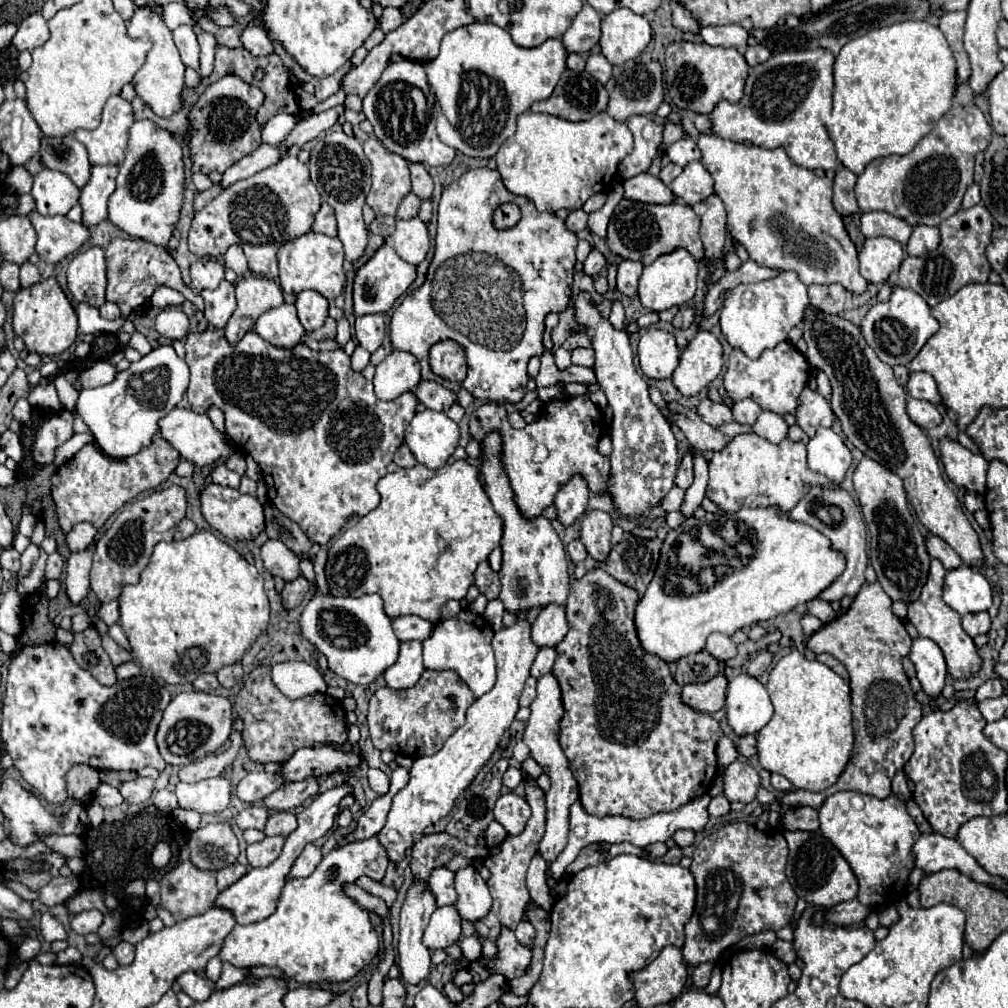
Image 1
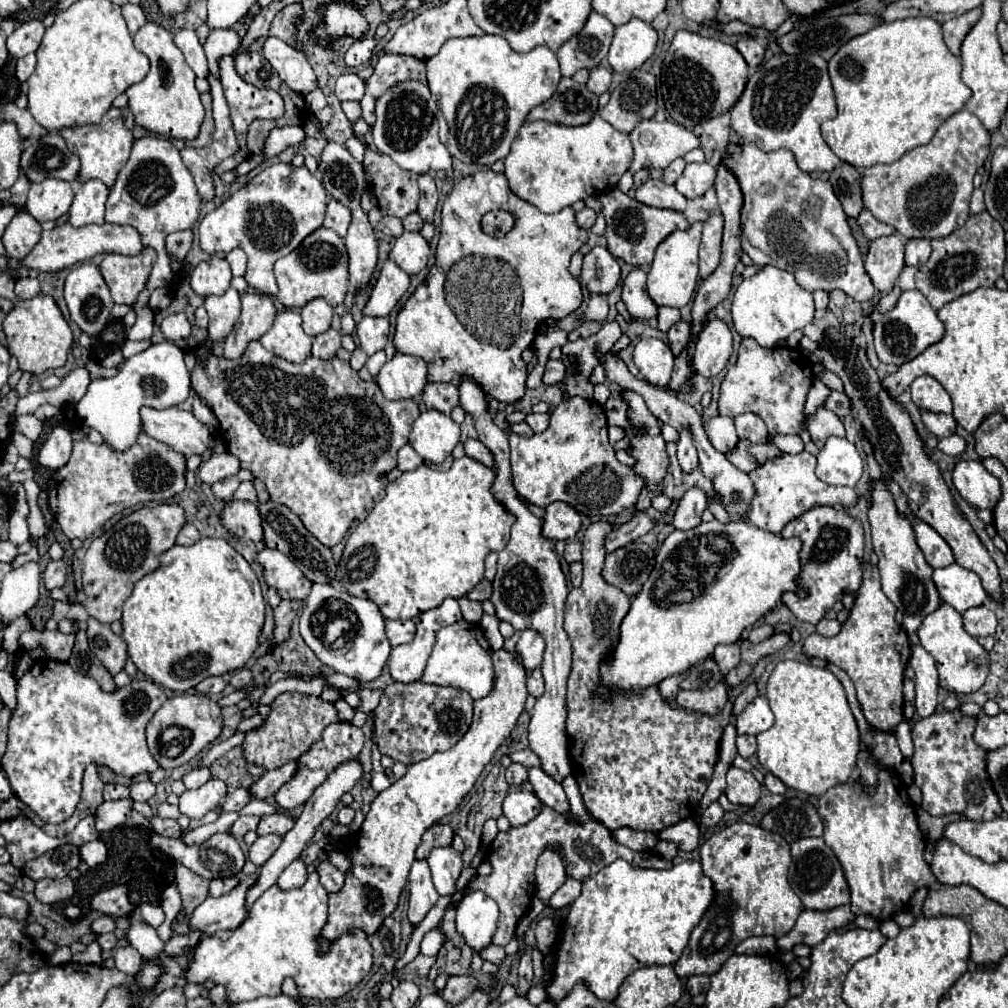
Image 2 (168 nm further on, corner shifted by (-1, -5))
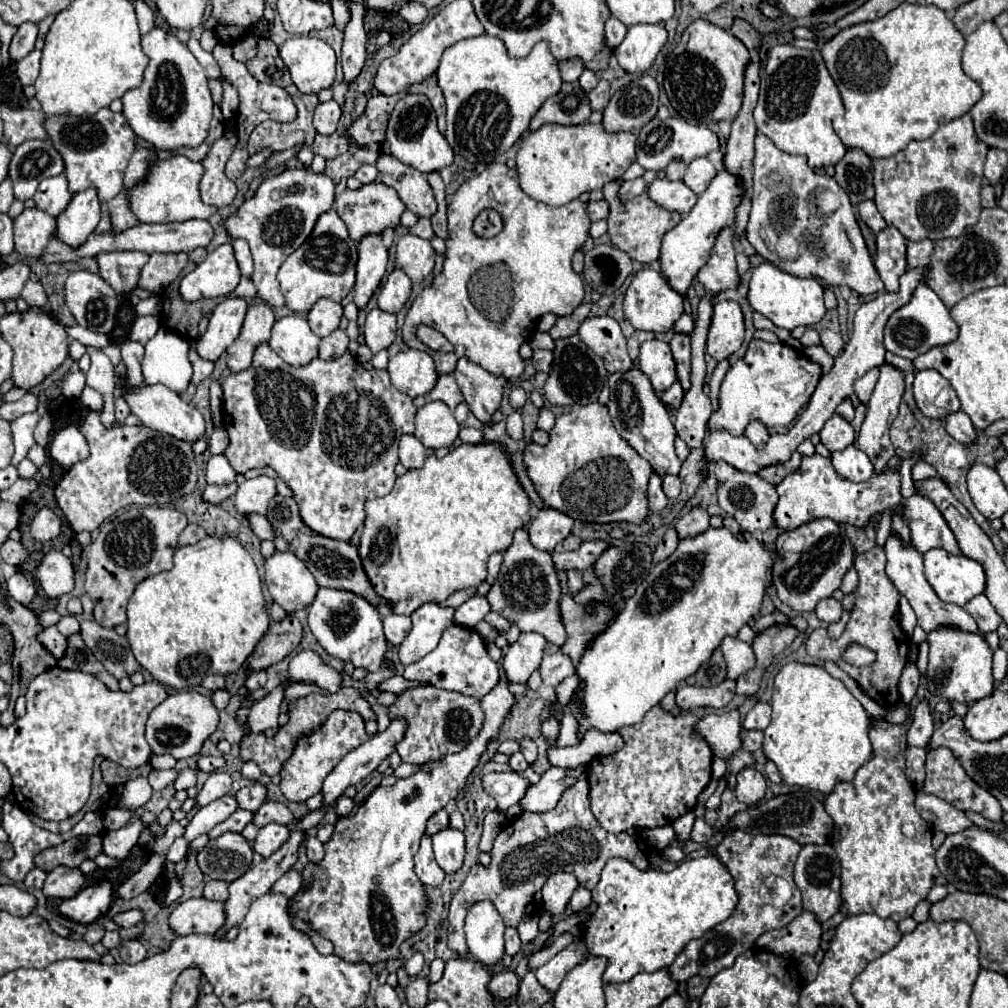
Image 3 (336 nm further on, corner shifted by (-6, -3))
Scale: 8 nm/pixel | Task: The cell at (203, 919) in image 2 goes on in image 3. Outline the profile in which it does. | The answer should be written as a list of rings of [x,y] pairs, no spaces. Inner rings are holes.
[[[206,897],[188,899],[174,907],[170,915],[170,927],[176,935],[190,933],[218,933],[224,927],[226,911],[222,901],[212,901]]]

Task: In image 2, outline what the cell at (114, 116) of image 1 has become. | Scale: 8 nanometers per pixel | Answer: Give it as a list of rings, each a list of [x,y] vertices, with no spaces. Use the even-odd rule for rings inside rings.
[[[111,107],[101,123],[97,125],[77,125],[71,129],[63,129],[61,137],[67,141],[67,147],[71,153],[75,153],[81,159],[81,169],[79,169],[79,181],[85,183],[89,179],[101,179],[107,187],[113,187],[115,177],[119,169],[127,163],[127,157],[131,153],[133,145],[133,113],[129,109],[117,109]]]

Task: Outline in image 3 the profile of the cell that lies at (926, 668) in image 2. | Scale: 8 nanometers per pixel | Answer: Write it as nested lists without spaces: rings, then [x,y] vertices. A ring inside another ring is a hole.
[[[924,699],[924,701],[920,701],[920,705],[916,705],[916,709],[912,713],[912,723],[908,729],[908,745],[926,747],[932,733],[934,733],[932,711],[930,711],[928,699]]]

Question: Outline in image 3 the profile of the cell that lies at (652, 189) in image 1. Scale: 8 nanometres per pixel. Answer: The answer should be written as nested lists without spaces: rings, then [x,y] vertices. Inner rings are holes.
[[[656,179],[648,187],[648,197],[660,207],[668,211],[678,211],[680,215],[686,215],[696,203],[696,193],[692,189],[688,189],[682,181],[670,179]]]

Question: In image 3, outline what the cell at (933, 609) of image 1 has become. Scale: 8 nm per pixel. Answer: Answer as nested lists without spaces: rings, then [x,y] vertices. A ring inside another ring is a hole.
[[[950,625],[938,627],[928,633],[930,661],[928,661],[928,691],[948,701],[974,703],[992,693],[992,649],[980,633],[962,631]]]

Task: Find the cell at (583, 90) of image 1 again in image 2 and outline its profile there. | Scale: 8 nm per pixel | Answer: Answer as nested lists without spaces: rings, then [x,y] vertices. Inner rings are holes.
[[[561,79],[557,85],[557,91],[553,97],[535,109],[529,111],[527,121],[549,121],[549,123],[559,123],[559,125],[585,125],[591,121],[591,117],[597,111],[597,95],[593,95],[585,85],[573,81],[573,79]]]

